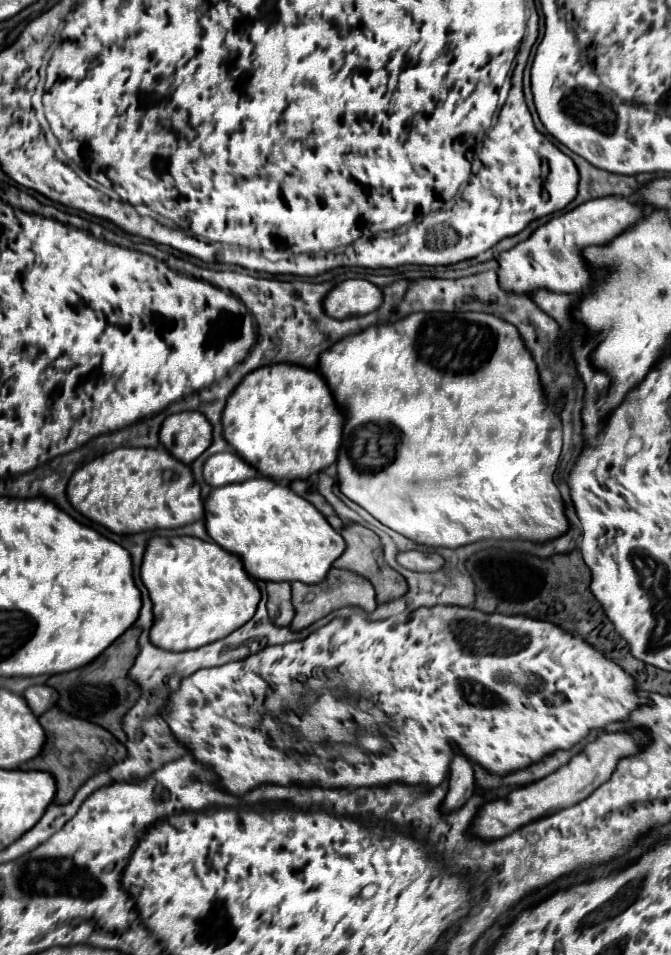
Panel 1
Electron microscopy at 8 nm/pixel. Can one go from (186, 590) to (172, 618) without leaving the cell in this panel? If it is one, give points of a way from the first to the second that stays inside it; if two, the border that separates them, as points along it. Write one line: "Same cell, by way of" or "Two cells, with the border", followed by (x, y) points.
Same cell, by way of (183, 605)

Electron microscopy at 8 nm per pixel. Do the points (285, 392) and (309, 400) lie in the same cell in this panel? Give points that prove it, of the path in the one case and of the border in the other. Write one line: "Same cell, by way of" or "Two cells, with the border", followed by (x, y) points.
Same cell, by way of (297, 393)

